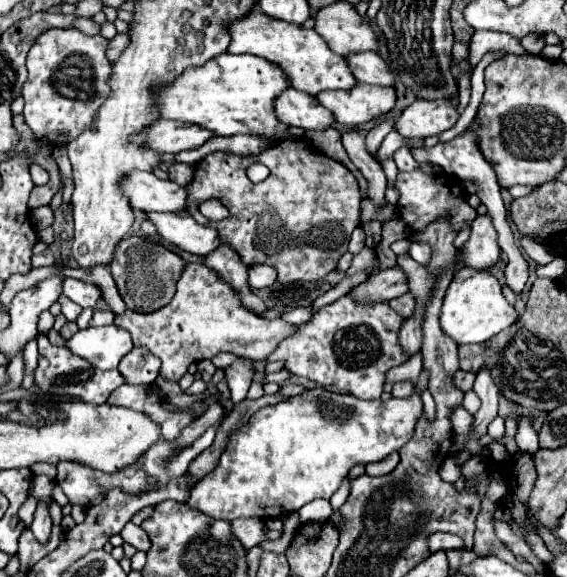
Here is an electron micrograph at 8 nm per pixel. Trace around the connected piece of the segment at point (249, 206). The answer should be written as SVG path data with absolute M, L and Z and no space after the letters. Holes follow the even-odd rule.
M305 138L301 140L285 140L279 142L273 148L267 148L259 156L237 156L237 154L225 154L225 152L215 152L209 154L205 160L201 160L195 166L195 178L187 186L187 204L189 204L189 214L205 226L213 226L219 230L221 242L231 244L241 260L247 266L253 264L269 264L277 270L277 282L287 284L287 282L315 282L323 276L327 276L331 270L337 268L339 258L343 252L347 252L351 232L361 224L361 192L355 176L339 162L331 160L329 156L317 152ZM253 162L263 162L271 174L265 182L253 184L247 178L247 168ZM217 198L227 210L229 218L221 222L211 222L199 212L199 204Z

